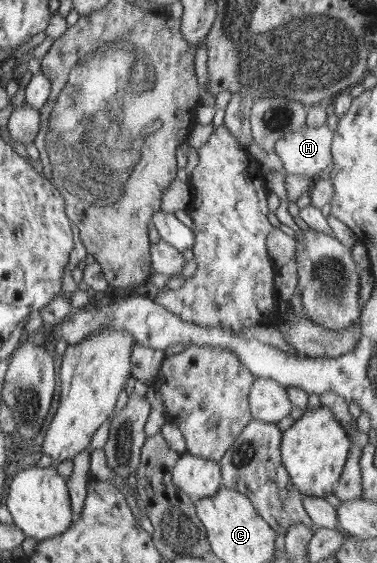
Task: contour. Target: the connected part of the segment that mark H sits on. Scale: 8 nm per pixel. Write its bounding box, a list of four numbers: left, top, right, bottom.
[272,123,332,180]

